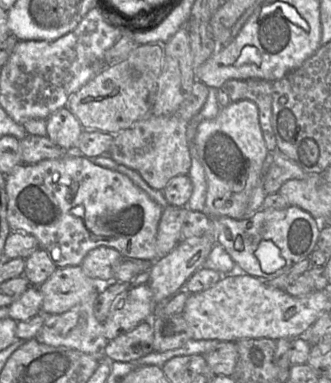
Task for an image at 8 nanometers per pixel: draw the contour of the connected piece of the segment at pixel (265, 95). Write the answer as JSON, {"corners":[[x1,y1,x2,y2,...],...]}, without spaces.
{"corners":[[231,79,221,87,231,102,251,100,259,111,259,123,269,152,277,148,276,137,272,128,273,82,263,79]]}

